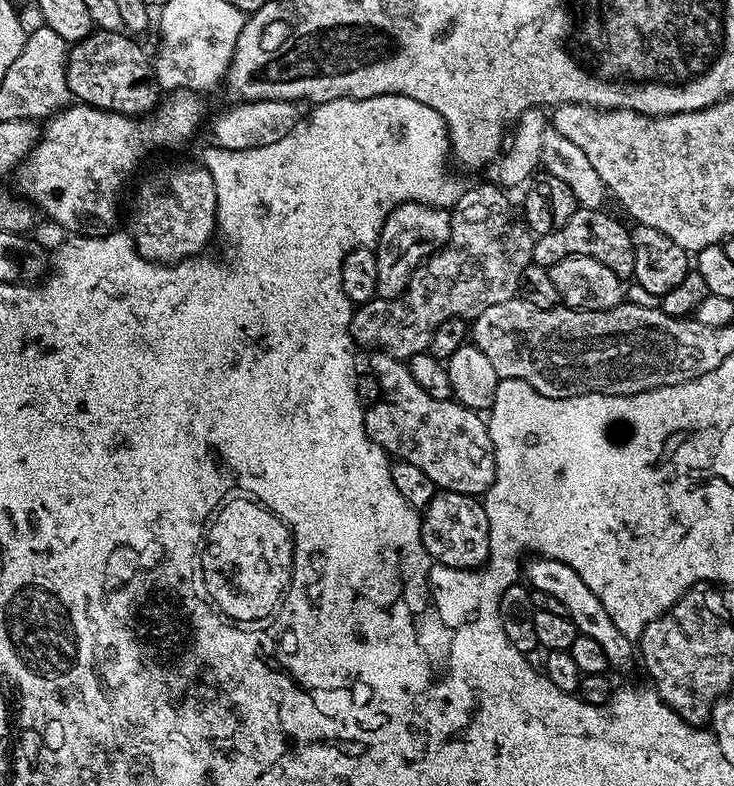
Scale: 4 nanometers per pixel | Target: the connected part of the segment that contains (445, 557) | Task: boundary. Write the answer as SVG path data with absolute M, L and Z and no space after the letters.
M438 490L420 517L422 542L433 561L451 568L482 567L490 554L488 514L489 509L477 497Z

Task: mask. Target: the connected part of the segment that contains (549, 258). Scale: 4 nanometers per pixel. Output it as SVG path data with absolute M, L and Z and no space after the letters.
M577 207L575 214L558 230L550 234L536 236L532 241L532 263L549 268L567 256L589 256L598 258L602 266L610 266L614 274L621 278L632 276L634 270L634 246L632 245L632 233L626 227L623 228L612 216L607 216L607 211L598 208Z

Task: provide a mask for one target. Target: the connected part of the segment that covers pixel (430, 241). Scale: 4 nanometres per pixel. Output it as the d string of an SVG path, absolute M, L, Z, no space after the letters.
M400 204L389 212L386 222L376 239L374 251L378 262L376 295L382 300L403 297L408 279L418 265L436 255L452 237L452 214L447 208L431 208L429 204Z

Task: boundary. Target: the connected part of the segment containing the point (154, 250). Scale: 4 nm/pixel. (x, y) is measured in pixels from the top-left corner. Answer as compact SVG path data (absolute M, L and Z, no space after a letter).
M172 164L169 168L160 168L152 172L140 184L140 189L132 196L132 205L128 208L126 231L136 243L136 250L148 260L161 264L175 264L177 260L186 260L189 256L198 256L212 240L216 227L216 191L214 178L210 178L208 169L196 164Z

